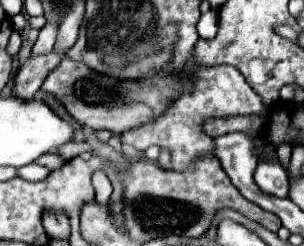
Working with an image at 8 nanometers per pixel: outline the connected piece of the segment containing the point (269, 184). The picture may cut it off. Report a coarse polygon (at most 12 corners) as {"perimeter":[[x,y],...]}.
{"perimeter":[[260,161],[254,181],[264,193],[288,197],[280,163]]}

